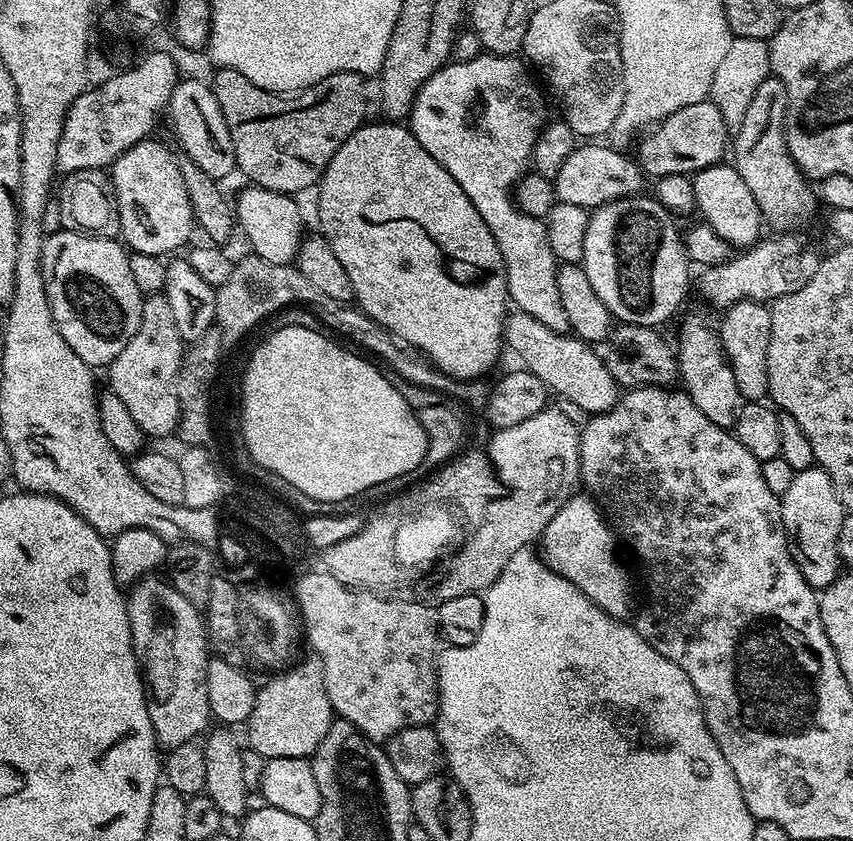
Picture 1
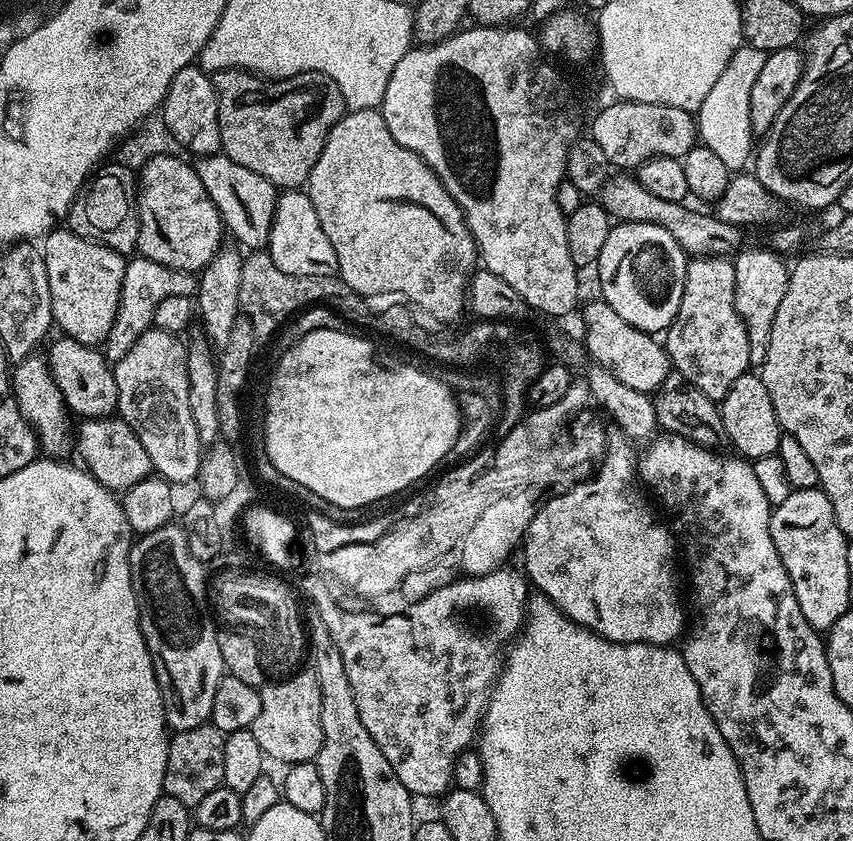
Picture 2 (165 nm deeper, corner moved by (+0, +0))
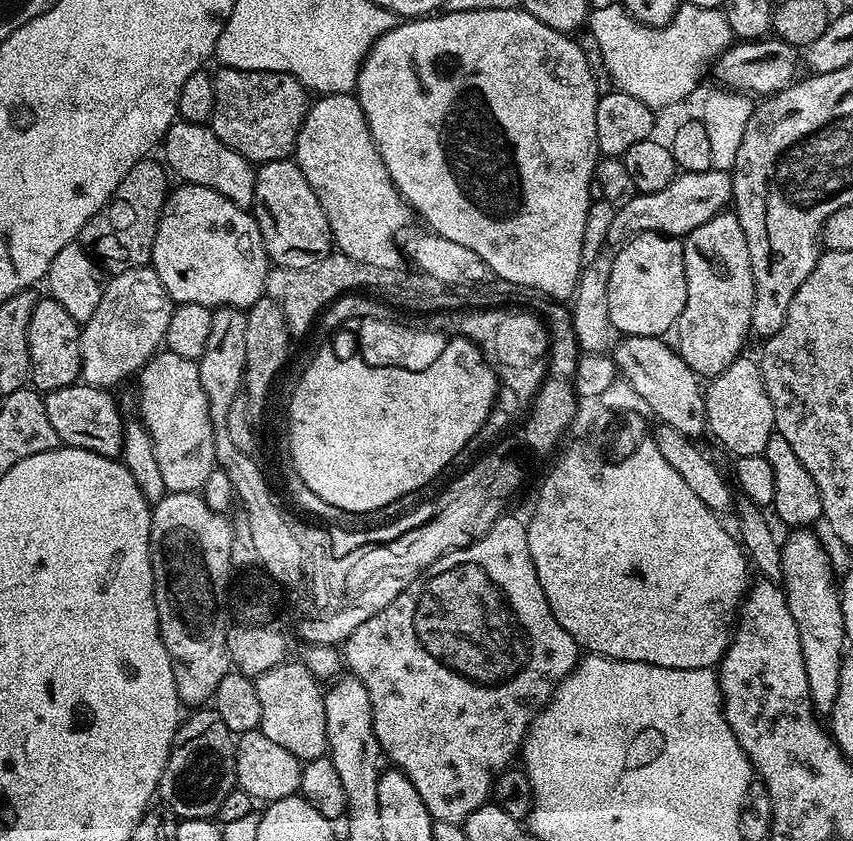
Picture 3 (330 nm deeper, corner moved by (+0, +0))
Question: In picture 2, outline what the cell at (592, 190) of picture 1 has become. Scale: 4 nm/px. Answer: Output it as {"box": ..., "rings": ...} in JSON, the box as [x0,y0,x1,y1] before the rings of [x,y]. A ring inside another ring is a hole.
{"box":[598,174,745,257],"rings":[[[616,174],[604,184],[598,193],[599,203],[603,204],[609,216],[617,221],[623,222],[646,222],[647,224],[657,224],[662,226],[662,230],[670,230],[682,246],[682,250],[689,257],[698,256],[727,256],[741,251],[745,243],[744,236],[737,225],[730,222],[722,222],[711,211],[695,212],[692,208],[687,208],[687,203],[679,200],[667,200],[662,198],[659,193],[646,190],[646,186],[638,183],[635,175]]]}

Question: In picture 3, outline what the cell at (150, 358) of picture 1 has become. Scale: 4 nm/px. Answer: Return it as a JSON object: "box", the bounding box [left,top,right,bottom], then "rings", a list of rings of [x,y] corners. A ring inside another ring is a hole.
{"box":[138,350,217,492],"rings":[[[160,350],[140,369],[139,380],[138,419],[154,442],[154,454],[158,457],[158,470],[162,470],[162,482],[166,482],[168,492],[200,492],[206,478],[217,465],[210,406],[199,381],[197,361]]]}

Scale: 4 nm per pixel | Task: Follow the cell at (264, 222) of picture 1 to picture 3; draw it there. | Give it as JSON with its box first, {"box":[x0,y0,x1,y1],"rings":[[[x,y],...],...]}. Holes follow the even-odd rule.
{"box":[162,119,256,209],"rings":[[[177,119],[176,123],[170,126],[170,130],[166,130],[162,141],[163,148],[163,163],[175,175],[177,172],[183,183],[201,184],[230,198],[230,202],[234,202],[239,208],[251,209],[256,168],[242,154],[230,150],[230,146],[226,146],[226,142],[222,142],[208,124]]]}

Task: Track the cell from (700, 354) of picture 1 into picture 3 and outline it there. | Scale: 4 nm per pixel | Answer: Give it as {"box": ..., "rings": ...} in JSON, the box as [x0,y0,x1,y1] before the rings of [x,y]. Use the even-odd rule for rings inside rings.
{"box":[674,210,754,378],"rings":[[[725,210],[719,212],[714,218],[710,218],[710,222],[702,222],[702,226],[698,226],[698,230],[690,230],[690,234],[683,237],[684,245],[684,269],[686,270],[686,306],[682,306],[682,314],[676,320],[674,329],[674,347],[680,353],[680,357],[686,362],[686,366],[690,366],[690,370],[694,370],[697,376],[701,378],[711,378],[722,374],[722,370],[726,370],[726,366],[730,366],[730,362],[741,359],[744,343],[747,342],[748,336],[752,332],[752,311],[754,310],[754,274],[750,266],[750,246],[746,246],[746,234],[742,230],[742,222],[736,217],[735,211]]]}

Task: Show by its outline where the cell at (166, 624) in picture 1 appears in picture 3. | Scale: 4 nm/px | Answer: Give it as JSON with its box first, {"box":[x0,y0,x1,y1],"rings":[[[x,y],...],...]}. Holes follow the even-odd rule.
{"box":[150,492,232,705],"rings":[[[168,492],[152,504],[150,562],[154,570],[154,602],[162,642],[174,666],[174,682],[185,705],[207,705],[215,697],[218,682],[230,671],[227,632],[232,524],[228,518],[212,510],[200,492]]]}

